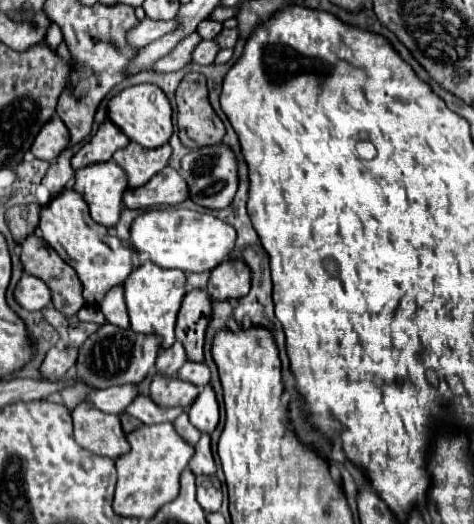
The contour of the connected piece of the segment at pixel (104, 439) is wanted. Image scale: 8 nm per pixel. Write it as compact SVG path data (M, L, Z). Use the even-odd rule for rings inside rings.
M85 402L77 404L71 416L73 436L81 448L113 460L129 452L129 442L121 428L119 416L99 412Z

